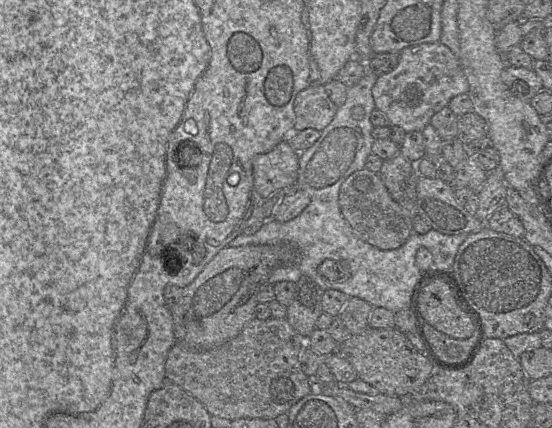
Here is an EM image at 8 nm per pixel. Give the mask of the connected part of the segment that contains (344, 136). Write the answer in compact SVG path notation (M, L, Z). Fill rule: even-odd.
M369 71L347 90L344 104L337 108L333 120L320 131L320 137L308 149L299 152L299 169L296 189L310 196L308 206L295 218L277 221L269 218L254 234L239 235L229 247L245 245L287 244L299 254L297 264L280 266L273 270L268 283L297 282L302 275L310 277L324 291L338 290L349 297L363 299L373 307L392 312L408 309L424 272L415 262L419 248L426 248L433 257L432 268L452 273L454 260L460 245L468 234L445 235L431 229L425 234L413 233L399 248L378 249L364 240L343 217L339 203L339 190L353 172L365 168L367 157L372 153L374 128L370 115L376 108L372 87L377 76Z

